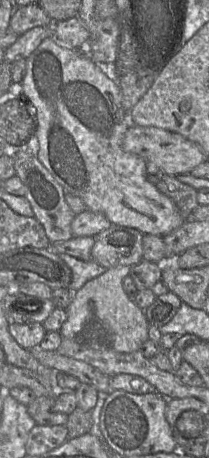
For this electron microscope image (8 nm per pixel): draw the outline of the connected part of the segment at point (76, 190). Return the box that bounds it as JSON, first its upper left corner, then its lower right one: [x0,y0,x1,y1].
[18,35,185,237]

